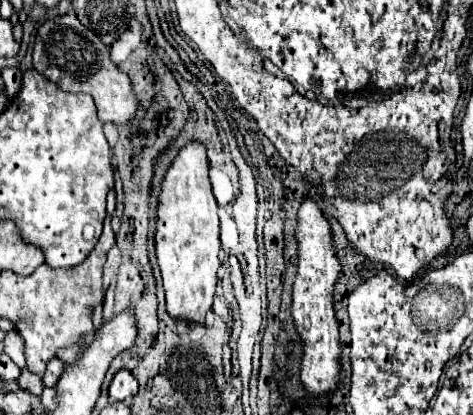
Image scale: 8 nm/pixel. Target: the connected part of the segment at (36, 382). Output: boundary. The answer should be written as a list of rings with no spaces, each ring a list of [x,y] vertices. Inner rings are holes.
[[[24,370],[24,372],[22,372],[22,376],[18,378],[18,384],[20,384],[24,390],[28,390],[30,394],[34,394],[34,396],[40,396],[42,390],[44,390],[42,378],[36,376],[36,374],[32,374],[30,370]]]

